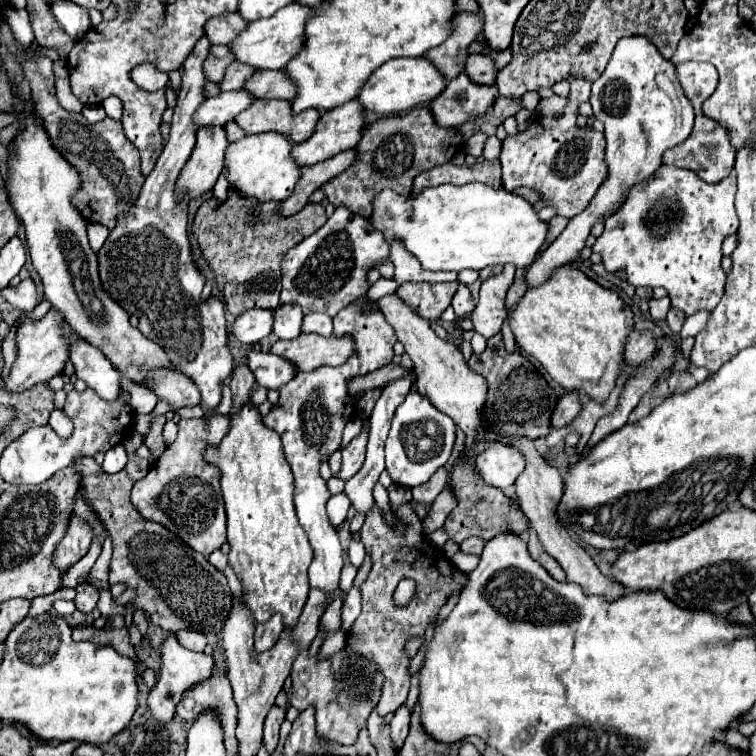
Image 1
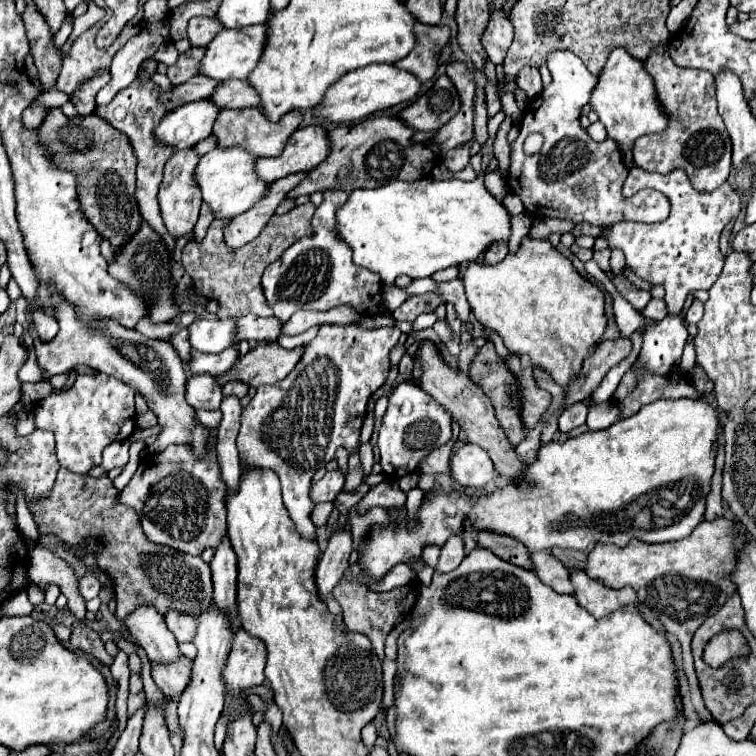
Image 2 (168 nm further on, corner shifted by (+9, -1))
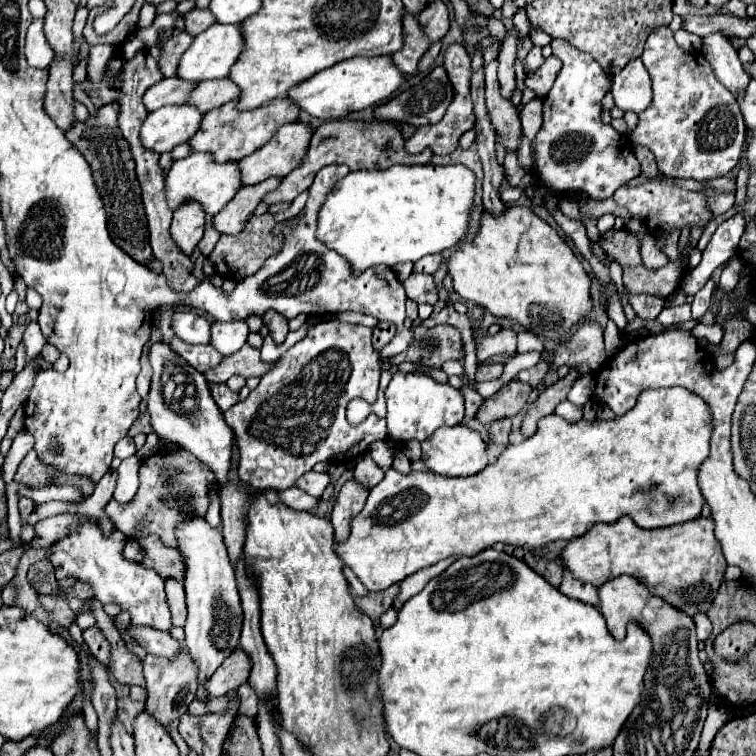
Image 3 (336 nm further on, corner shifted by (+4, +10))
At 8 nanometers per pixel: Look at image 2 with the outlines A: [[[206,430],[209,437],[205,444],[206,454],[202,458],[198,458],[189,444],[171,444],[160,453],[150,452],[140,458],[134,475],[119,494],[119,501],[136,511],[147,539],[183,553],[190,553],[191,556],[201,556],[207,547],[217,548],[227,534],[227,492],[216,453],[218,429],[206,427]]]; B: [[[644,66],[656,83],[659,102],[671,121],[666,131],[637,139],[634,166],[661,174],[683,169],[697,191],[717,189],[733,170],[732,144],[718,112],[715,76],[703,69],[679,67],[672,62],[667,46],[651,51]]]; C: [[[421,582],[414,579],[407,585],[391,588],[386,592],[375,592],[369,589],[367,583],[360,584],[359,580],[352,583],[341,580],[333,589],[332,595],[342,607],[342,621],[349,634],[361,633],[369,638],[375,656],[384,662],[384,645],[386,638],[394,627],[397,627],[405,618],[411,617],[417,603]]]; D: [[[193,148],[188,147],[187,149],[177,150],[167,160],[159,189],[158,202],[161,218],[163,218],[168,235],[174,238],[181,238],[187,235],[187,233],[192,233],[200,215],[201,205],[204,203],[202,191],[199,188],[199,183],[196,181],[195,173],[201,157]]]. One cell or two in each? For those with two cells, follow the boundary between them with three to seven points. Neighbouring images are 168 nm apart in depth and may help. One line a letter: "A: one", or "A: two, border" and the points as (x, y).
A: one
B: one
C: one
D: one

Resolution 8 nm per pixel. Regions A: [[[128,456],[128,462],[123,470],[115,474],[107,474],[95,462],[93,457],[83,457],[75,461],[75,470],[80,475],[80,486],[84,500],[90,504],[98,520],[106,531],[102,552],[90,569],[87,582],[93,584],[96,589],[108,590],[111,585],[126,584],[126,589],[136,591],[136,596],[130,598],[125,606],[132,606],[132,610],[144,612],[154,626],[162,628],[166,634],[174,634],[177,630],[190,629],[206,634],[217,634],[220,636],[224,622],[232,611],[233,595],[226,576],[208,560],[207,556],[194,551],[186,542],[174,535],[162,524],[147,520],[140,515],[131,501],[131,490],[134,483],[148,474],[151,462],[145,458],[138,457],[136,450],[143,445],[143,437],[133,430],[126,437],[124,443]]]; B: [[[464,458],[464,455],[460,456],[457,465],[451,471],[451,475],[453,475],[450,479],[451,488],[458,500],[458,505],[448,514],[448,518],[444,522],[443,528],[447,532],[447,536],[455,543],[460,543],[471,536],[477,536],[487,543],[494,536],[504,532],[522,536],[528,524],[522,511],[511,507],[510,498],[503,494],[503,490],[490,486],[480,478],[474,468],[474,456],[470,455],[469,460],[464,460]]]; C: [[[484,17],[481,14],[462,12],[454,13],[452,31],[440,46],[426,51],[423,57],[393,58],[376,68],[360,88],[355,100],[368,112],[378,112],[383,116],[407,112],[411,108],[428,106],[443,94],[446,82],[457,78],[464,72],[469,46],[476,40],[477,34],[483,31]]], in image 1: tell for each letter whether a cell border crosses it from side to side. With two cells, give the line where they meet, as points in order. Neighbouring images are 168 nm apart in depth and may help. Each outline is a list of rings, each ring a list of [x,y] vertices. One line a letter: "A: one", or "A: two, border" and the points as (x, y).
A: two, border (107, 536), (112, 546), (108, 565), (108, 581), (111, 584)
B: one
C: two, border (422, 57), (426, 60), (428, 59), (446, 81)

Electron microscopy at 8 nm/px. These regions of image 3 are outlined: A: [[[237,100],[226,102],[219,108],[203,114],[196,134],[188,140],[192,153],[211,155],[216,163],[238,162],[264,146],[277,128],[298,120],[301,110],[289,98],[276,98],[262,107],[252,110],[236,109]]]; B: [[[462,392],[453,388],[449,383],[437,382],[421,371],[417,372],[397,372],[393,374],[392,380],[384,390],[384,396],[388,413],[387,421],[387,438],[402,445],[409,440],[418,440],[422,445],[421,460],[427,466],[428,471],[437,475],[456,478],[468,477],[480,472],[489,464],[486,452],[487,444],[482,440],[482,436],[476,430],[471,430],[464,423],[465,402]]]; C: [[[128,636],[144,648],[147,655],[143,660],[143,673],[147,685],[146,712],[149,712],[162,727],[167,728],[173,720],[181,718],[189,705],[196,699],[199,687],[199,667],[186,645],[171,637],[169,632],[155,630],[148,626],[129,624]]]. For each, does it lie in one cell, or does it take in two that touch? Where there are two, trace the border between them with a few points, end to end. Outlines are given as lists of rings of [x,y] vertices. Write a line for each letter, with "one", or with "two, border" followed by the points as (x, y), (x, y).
A: one
B: two, border (463, 423), (440, 426), (420, 442)
C: two, border (182, 644), (173, 656), (166, 657), (152, 653), (147, 654)

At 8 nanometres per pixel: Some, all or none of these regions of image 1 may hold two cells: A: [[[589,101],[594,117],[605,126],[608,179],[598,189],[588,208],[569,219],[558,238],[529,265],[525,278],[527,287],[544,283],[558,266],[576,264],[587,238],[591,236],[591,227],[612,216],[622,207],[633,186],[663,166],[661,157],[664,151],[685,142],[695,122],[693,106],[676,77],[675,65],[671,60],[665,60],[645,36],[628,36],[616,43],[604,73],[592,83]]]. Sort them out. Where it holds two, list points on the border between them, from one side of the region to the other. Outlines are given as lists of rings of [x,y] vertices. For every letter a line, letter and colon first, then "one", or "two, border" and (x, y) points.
A: one

